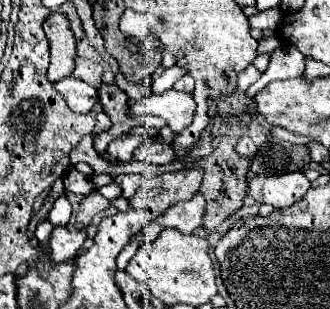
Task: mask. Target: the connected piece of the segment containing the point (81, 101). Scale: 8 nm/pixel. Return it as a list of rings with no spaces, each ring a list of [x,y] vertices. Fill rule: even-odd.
[[[66,77],[54,83],[56,91],[64,95],[68,107],[76,113],[90,113],[98,105],[98,91],[76,77]]]

